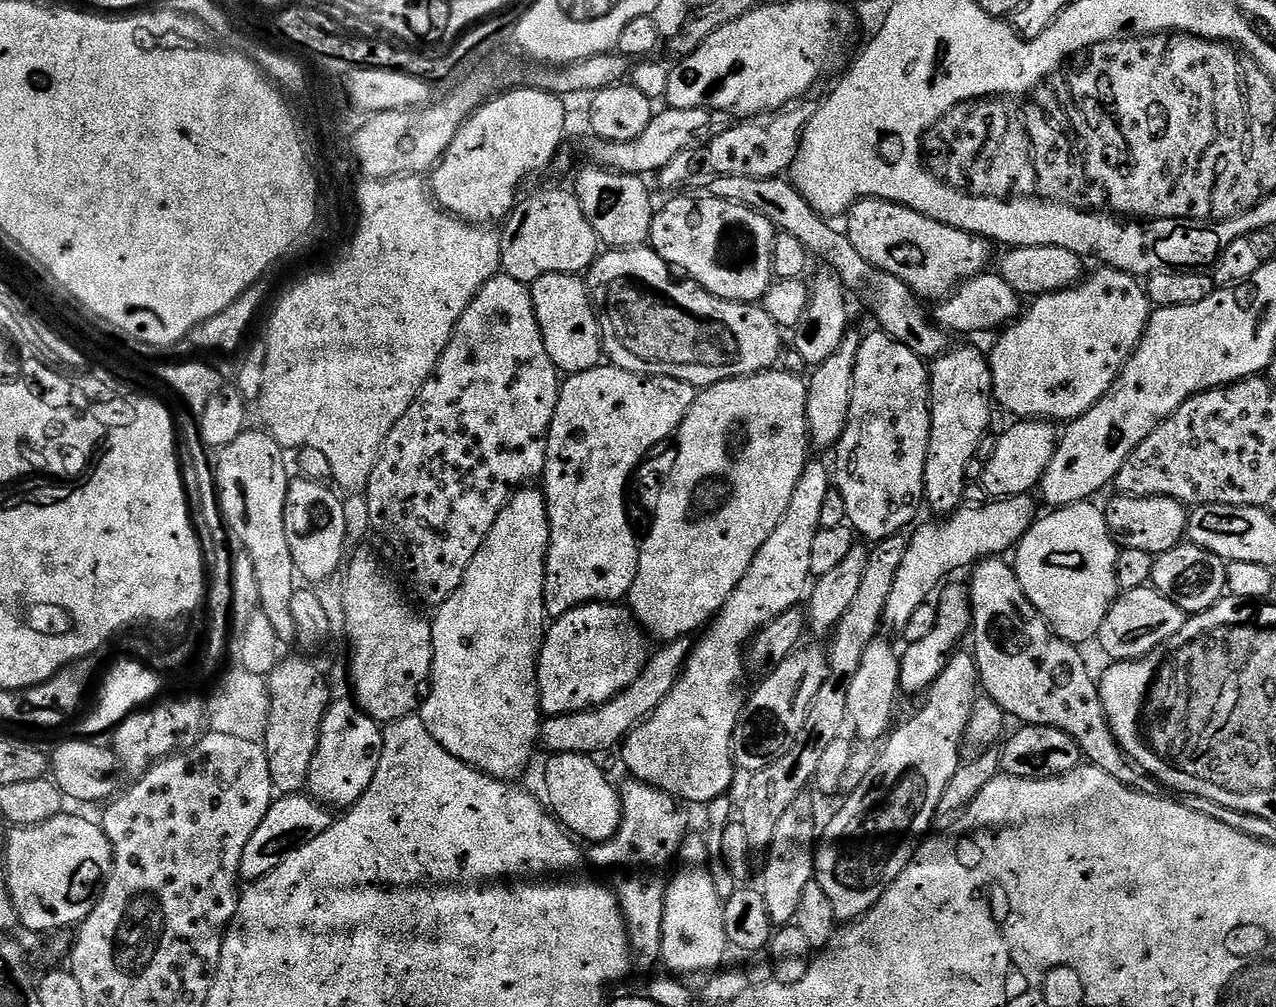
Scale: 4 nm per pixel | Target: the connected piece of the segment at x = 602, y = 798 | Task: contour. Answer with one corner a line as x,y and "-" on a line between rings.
562,754
553,755
549,760
552,761
544,768
544,788
548,791
546,804
552,815
573,837
581,841
588,840
589,845
612,840
622,822
617,785
608,781
607,774
595,764
597,761
591,756

